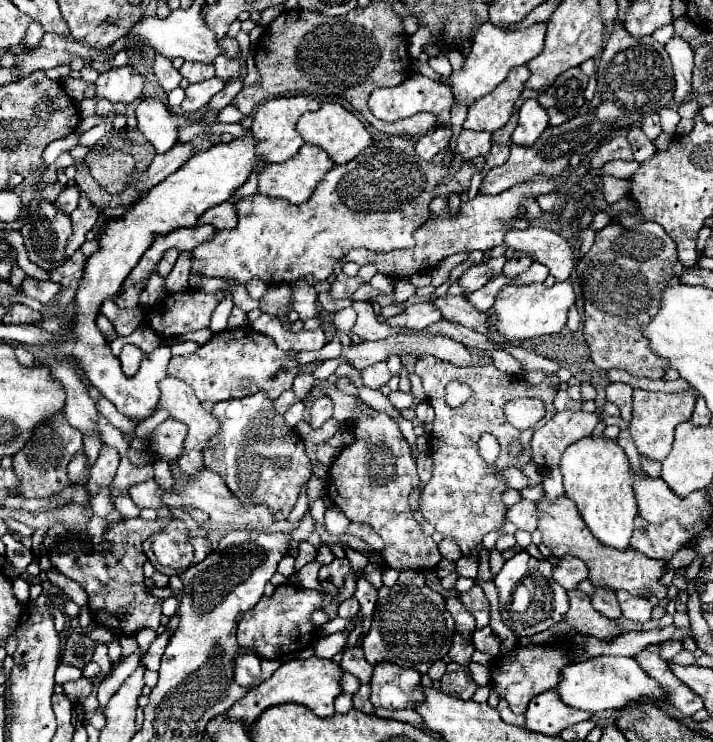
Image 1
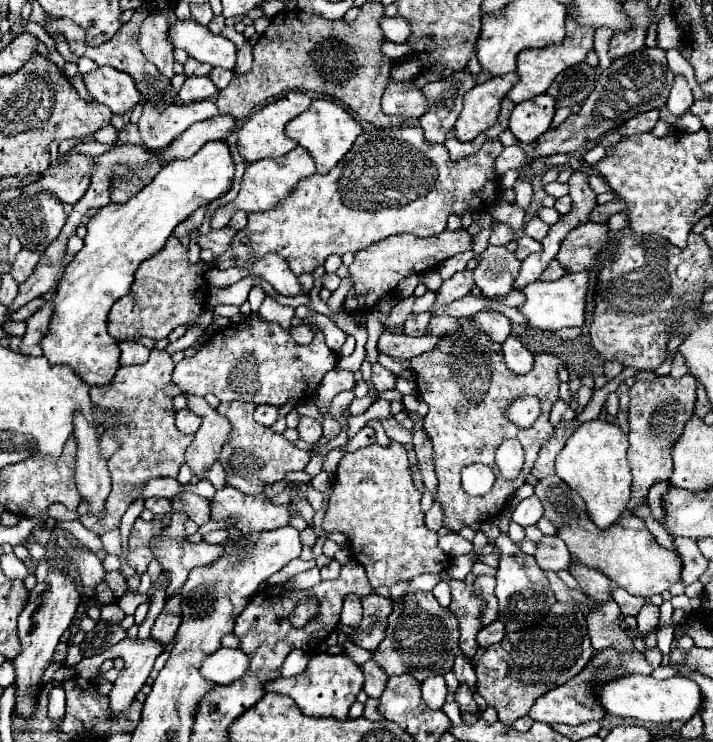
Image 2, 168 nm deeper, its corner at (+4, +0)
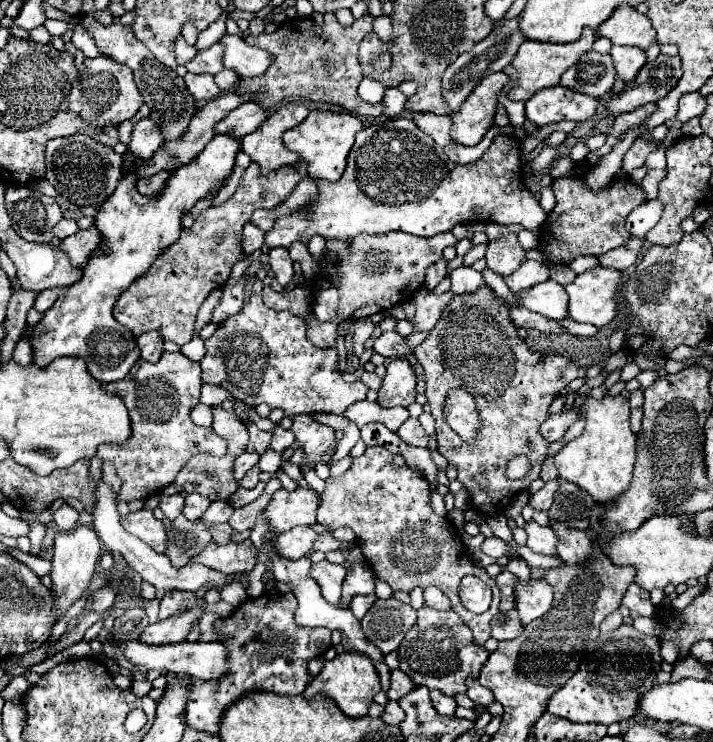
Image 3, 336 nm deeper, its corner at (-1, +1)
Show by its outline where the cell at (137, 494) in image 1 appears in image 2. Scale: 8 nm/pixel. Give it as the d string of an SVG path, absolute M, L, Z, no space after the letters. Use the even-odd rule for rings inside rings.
M152 497L152 499L146 499L144 501L144 507L150 509L154 515L164 515L164 513L172 513L172 505L168 499L158 499L158 497Z

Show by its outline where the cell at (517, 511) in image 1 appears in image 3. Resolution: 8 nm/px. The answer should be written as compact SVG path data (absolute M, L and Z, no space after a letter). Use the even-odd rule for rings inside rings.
M559 478L545 482L545 486L543 486L539 492L531 494L529 504L531 504L535 510L549 510L549 508L551 508L551 504L553 504L555 492L557 492L557 488L555 488L555 486L561 486L561 480L559 480Z

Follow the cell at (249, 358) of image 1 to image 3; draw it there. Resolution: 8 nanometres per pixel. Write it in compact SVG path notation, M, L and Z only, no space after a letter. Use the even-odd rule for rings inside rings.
M255 280L251 290L253 292L251 292L249 302L243 304L243 308L235 316L221 322L217 326L217 330L213 332L213 336L209 340L205 340L207 354L201 360L203 382L223 386L237 400L251 404L251 406L265 402L269 408L283 410L285 416L289 416L289 418L293 418L297 414L337 414L339 416L351 404L365 400L369 388L363 382L347 384L343 380L343 376L339 372L337 350L315 348L313 344L309 344L309 340L305 336L305 322L301 318L293 316L291 312L277 312L277 310L267 308L261 298L261 290L263 290L261 280Z

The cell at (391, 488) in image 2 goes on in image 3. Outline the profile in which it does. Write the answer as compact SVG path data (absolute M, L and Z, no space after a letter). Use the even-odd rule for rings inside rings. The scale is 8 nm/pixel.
M367 446L359 458L353 458L353 466L343 476L327 478L325 484L317 508L319 524L331 530L341 526L351 528L373 572L389 582L393 590L409 594L413 588L437 586L449 596L451 608L471 628L475 644L485 644L491 638L489 622L499 612L501 590L469 554L463 554L465 548L453 524L437 516L431 508L429 482L411 470L401 454L391 454L383 446ZM467 574L481 578L493 590L493 606L489 606L487 614L473 614L463 608L457 590L461 578Z

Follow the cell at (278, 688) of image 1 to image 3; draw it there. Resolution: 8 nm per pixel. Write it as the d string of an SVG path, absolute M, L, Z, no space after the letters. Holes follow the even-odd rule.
M343 652L343 654L335 656L335 660L325 662L321 674L313 678L313 682L307 686L303 696L315 696L315 692L327 692L339 704L343 714L347 714L351 718L359 718L359 716L367 714L367 710L373 704L373 698L379 690L381 690L379 674L377 674L373 662L367 660L367 656L363 656L359 652Z

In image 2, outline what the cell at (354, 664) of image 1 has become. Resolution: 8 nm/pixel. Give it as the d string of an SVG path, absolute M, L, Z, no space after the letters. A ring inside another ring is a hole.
M372 659L366 661L360 669L364 673L364 691L366 691L366 695L378 699L382 695L382 685L386 685L388 675L382 673L382 669L378 669Z

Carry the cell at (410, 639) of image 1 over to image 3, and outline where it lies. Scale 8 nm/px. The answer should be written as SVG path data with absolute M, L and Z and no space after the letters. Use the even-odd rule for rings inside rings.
M423 606L419 610L419 618L415 628L407 632L403 644L399 646L399 662L401 670L413 678L417 684L427 686L429 690L439 690L445 696L457 696L465 694L467 686L465 680L479 678L479 670L489 658L489 652L483 646L477 646L473 642L469 626L463 624L463 620L453 612L437 612L429 606Z

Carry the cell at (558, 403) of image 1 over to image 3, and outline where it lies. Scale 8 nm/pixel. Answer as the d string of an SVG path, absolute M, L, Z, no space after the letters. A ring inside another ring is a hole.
M573 408L573 410L569 410L569 412L561 412L561 414L549 416L549 418L541 424L539 432L541 432L541 436L543 436L547 442L557 442L557 440L563 438L565 430L567 430L575 420L577 420L577 410Z

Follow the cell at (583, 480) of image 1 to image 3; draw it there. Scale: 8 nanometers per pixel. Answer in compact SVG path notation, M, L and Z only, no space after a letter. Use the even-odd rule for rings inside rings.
M605 394L601 400L585 396L581 404L585 412L585 430L575 440L567 442L555 454L555 466L559 476L567 482L577 484L585 492L593 496L597 502L615 500L619 492L629 488L633 464L635 464L635 434L631 432L629 424L629 400L623 396L609 396Z

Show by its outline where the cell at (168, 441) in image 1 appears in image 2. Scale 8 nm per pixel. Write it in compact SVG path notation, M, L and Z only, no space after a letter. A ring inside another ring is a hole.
M182 409L182 411L176 413L176 427L178 427L180 433L194 435L198 431L198 425L200 425L198 417L194 413L190 413L188 409Z

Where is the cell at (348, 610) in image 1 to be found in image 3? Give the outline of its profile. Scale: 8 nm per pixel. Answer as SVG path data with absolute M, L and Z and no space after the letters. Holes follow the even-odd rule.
M375 594L355 596L355 598L351 600L351 610L353 610L355 618L357 618L357 620L361 620L361 618L367 614L367 610L373 606L373 602L375 602L375 600L377 600L377 596L375 596Z

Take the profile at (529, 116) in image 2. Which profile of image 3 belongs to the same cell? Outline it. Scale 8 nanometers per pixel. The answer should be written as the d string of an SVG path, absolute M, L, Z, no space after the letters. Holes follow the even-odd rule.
M565 86L543 88L543 92L535 92L531 100L525 102L527 118L537 126L545 126L559 120L587 120L597 112L597 98L573 92Z

